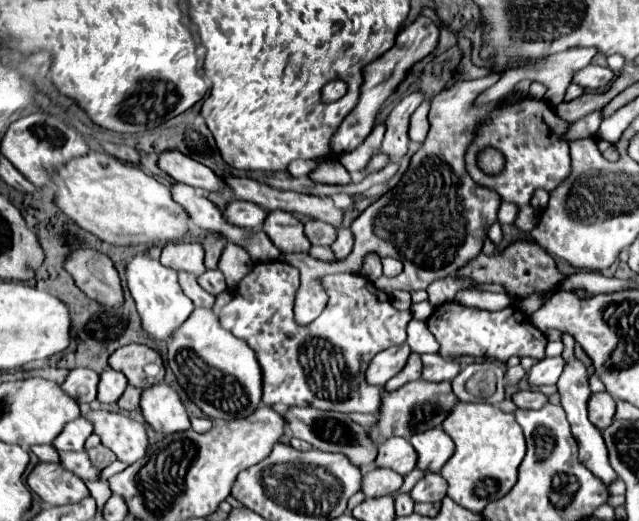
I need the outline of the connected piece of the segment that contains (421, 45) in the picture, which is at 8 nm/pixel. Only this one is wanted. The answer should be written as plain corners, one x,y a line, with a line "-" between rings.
420,16
396,36
394,48
384,52
380,58
372,60
370,66
364,66
364,82
362,82
362,88
360,88
362,94
360,94
360,100
358,100
358,106
344,118
344,122
340,124
340,128
336,130
336,134
332,138
334,156
342,156
344,152
352,152
354,148
358,148
364,142
364,138
372,132
376,116
382,112
382,106
388,100
388,96
396,92
396,88
408,76
410,68
416,62
420,62
422,58
426,58
428,54
432,54
436,50
438,38
440,38
438,26
430,18

